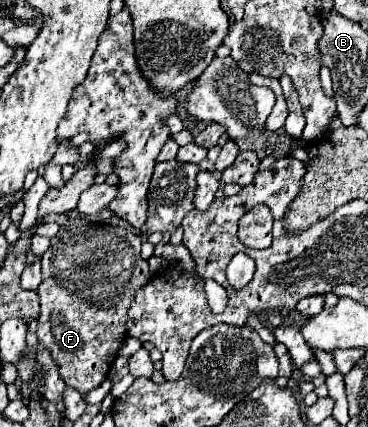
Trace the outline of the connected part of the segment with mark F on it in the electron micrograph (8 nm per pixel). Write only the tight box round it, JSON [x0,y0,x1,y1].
[37,216,151,396]

